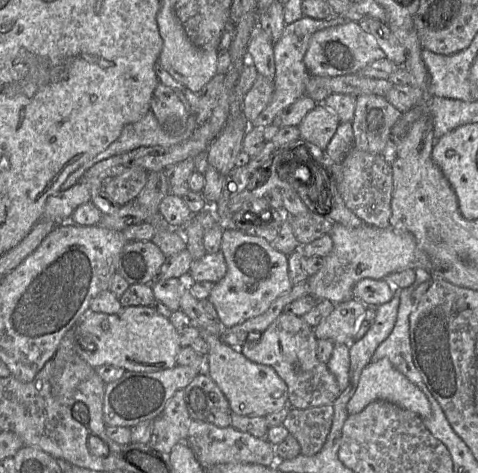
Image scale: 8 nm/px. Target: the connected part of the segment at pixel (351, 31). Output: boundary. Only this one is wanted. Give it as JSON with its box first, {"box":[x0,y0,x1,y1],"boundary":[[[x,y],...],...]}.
{"box":[303,20,385,77],"boundary":[[[343,20],[311,36],[303,61],[310,75],[335,77],[358,74],[369,64],[385,57],[374,37],[365,32],[358,22]]]}

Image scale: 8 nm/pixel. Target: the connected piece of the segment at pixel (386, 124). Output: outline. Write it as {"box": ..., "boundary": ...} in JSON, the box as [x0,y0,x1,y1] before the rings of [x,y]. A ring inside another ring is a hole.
{"box":[351,94,403,154],"boundary":[[[366,94],[356,97],[354,117],[351,122],[354,148],[382,154],[392,127],[403,113],[391,105],[386,97]]]}

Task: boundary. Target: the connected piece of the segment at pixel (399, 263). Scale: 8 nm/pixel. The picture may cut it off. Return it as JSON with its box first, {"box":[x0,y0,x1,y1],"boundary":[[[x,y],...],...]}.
{"box":[307,223,416,305],"boundary":[[[333,223],[329,235],[333,248],[325,257],[324,266],[307,281],[309,293],[316,301],[329,300],[337,305],[352,300],[353,287],[363,279],[382,280],[389,274],[415,269],[416,240],[409,232],[368,224],[348,228]]]}

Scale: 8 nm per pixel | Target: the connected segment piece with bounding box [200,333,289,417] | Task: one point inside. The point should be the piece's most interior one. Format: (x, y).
(255, 390)

